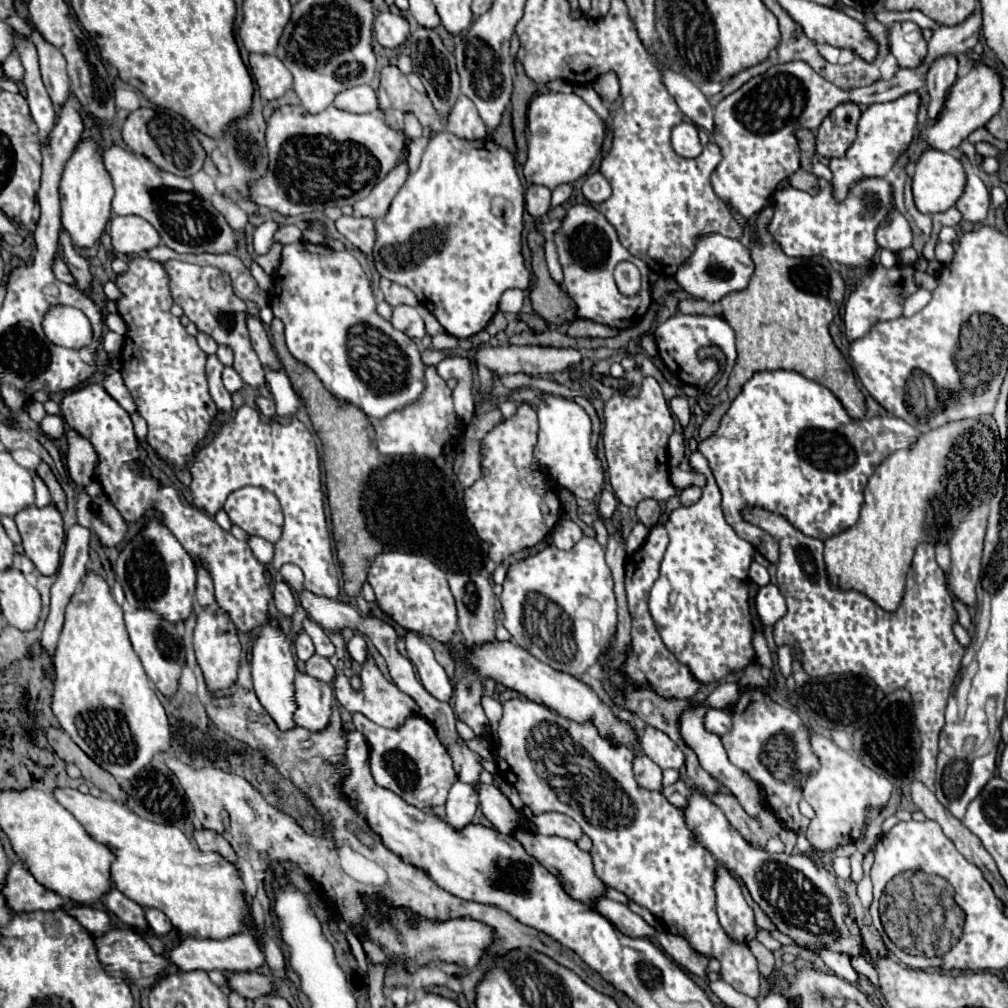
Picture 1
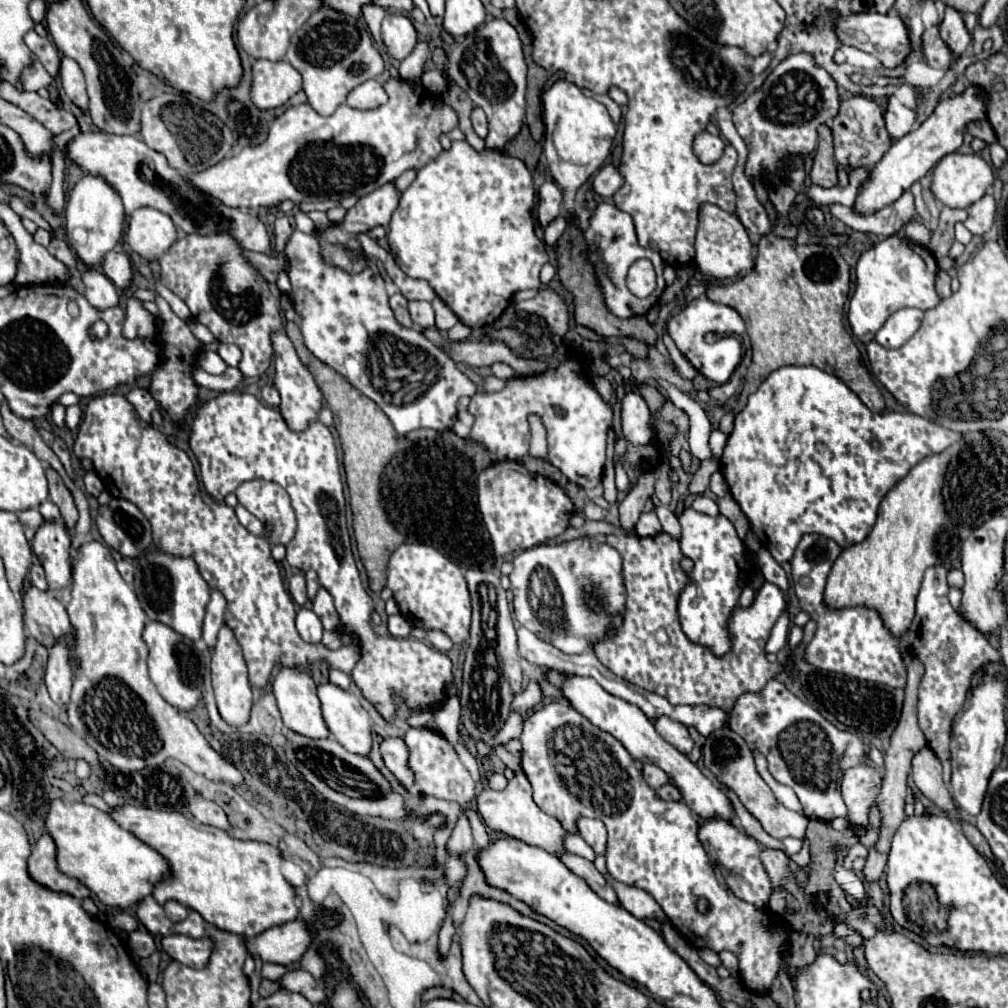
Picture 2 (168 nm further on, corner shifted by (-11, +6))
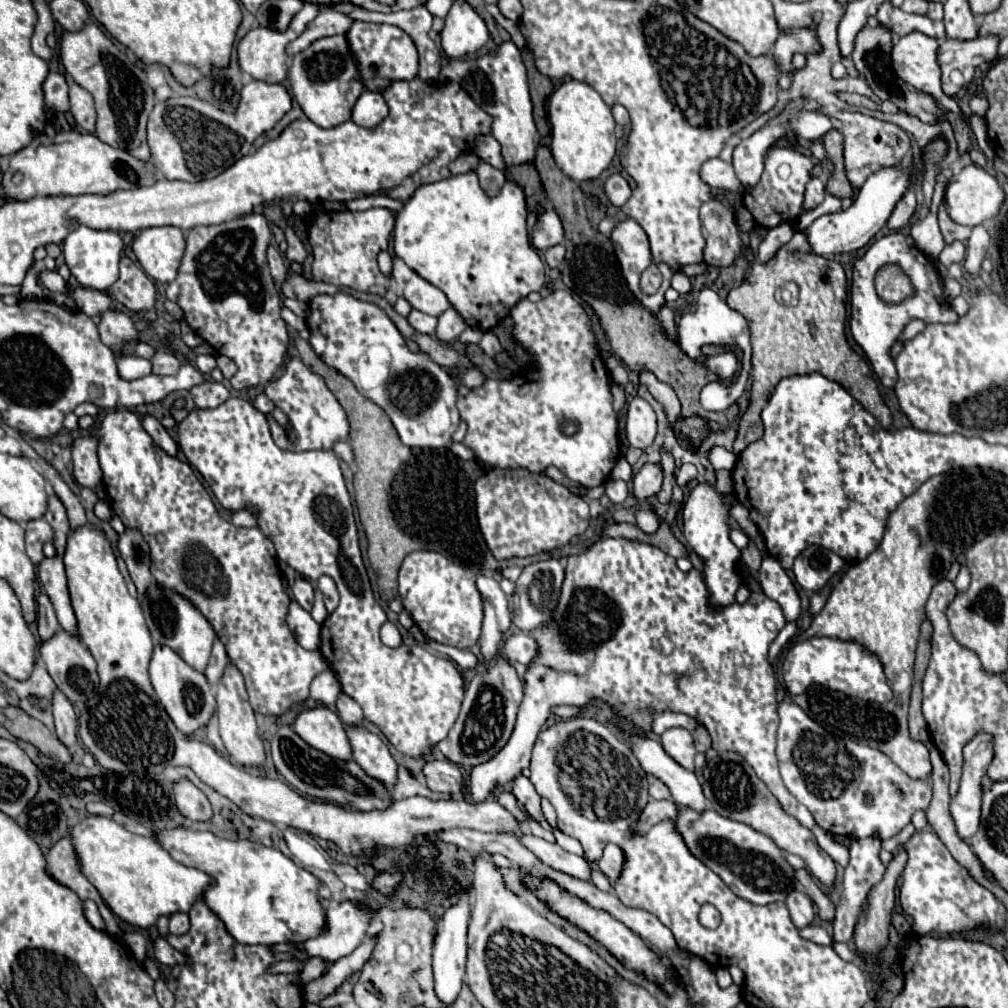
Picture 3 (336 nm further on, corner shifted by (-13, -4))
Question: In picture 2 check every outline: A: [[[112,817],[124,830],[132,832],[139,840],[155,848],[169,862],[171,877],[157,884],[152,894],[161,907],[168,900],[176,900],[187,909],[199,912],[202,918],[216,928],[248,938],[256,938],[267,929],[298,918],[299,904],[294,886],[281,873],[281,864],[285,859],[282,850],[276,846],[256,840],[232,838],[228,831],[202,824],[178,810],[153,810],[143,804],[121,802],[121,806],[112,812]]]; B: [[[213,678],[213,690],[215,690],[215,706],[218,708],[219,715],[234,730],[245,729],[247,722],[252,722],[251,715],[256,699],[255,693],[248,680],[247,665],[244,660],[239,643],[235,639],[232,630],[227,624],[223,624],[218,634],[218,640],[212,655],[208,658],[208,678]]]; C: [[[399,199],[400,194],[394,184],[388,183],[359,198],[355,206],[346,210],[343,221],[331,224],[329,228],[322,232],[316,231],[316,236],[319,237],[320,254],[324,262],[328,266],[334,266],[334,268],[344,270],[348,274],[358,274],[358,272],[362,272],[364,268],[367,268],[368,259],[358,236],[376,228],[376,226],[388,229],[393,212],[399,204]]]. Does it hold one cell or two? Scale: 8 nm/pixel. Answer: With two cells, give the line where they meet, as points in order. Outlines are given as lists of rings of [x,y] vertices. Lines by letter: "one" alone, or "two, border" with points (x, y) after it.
A: one
B: one
C: one

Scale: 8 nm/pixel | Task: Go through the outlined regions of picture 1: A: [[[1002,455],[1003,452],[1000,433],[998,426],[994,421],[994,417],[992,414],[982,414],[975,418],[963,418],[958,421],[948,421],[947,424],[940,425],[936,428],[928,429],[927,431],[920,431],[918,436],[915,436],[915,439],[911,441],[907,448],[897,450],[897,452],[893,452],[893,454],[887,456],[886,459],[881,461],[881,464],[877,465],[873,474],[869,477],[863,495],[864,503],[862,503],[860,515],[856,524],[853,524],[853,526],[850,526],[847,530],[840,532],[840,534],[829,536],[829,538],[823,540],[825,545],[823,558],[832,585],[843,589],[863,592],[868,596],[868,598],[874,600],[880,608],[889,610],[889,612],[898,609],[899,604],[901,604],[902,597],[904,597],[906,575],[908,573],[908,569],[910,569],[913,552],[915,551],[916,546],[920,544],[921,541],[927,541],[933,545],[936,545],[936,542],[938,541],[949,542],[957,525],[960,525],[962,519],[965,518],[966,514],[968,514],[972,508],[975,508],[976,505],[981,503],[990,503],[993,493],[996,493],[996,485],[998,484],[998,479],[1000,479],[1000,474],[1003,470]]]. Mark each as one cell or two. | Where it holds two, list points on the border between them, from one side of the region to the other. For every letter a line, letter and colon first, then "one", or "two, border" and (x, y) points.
A: one

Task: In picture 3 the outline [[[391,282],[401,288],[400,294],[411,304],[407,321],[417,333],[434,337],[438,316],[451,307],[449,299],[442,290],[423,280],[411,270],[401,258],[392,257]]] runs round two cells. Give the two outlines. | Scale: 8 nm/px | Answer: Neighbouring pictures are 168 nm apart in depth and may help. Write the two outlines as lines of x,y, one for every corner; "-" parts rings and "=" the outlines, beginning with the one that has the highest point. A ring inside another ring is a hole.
392,257
391,282
401,288
400,294
411,304
412,309
438,317
451,307
449,299
442,290
423,280
411,270
401,258
=
411,309
407,321
417,333
426,334
432,337
435,336
438,317

